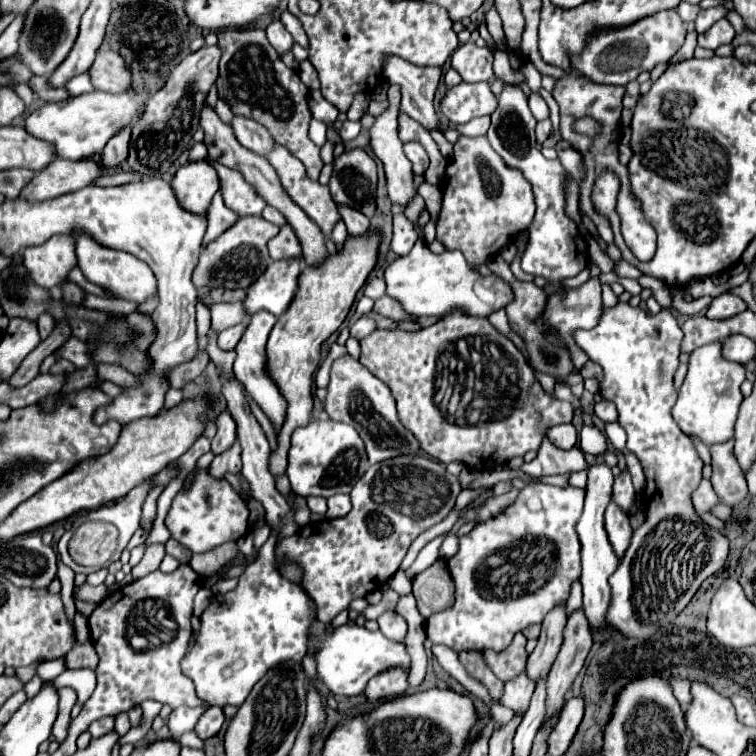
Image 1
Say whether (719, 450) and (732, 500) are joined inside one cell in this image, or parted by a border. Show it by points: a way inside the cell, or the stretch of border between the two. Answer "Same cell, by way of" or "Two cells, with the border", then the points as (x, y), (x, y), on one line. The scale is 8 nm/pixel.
Same cell, by way of (726, 480)

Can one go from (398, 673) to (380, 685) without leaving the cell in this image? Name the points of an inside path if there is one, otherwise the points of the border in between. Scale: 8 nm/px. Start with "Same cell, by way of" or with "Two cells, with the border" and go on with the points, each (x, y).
Same cell, by way of (388, 675)

